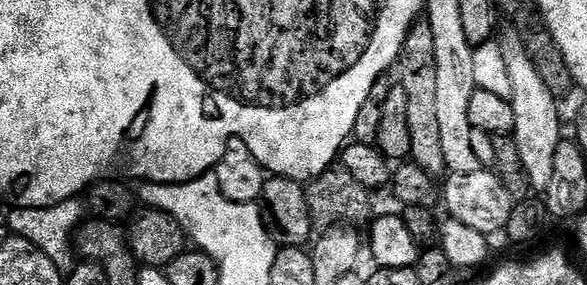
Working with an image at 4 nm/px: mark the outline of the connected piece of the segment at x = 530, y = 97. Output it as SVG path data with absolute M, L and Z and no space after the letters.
M508 28L498 41L504 59L506 72L510 72L511 103L514 108L514 128L512 134L516 139L518 156L522 156L522 168L528 173L528 185L533 191L543 192L550 184L550 176L554 172L554 152L558 152L558 144L562 140L560 134L560 110L558 100L542 84L542 76L524 47L524 39L515 29Z

